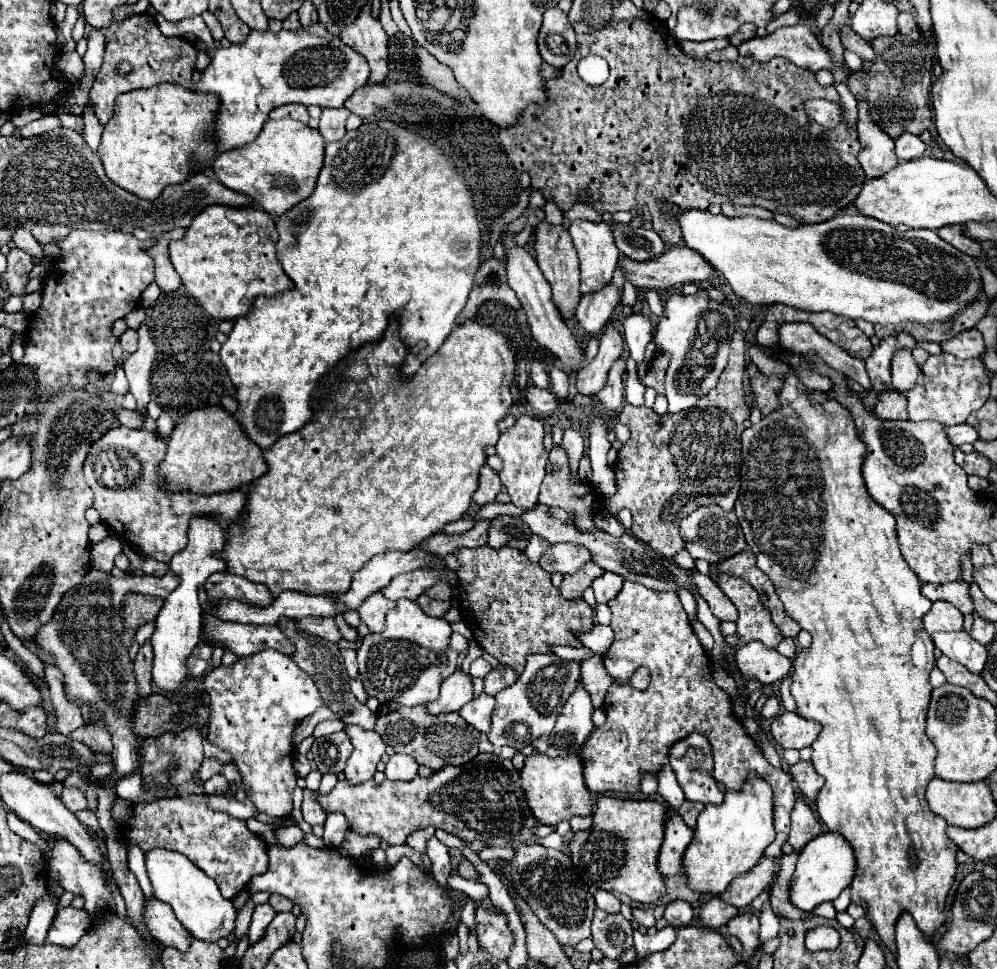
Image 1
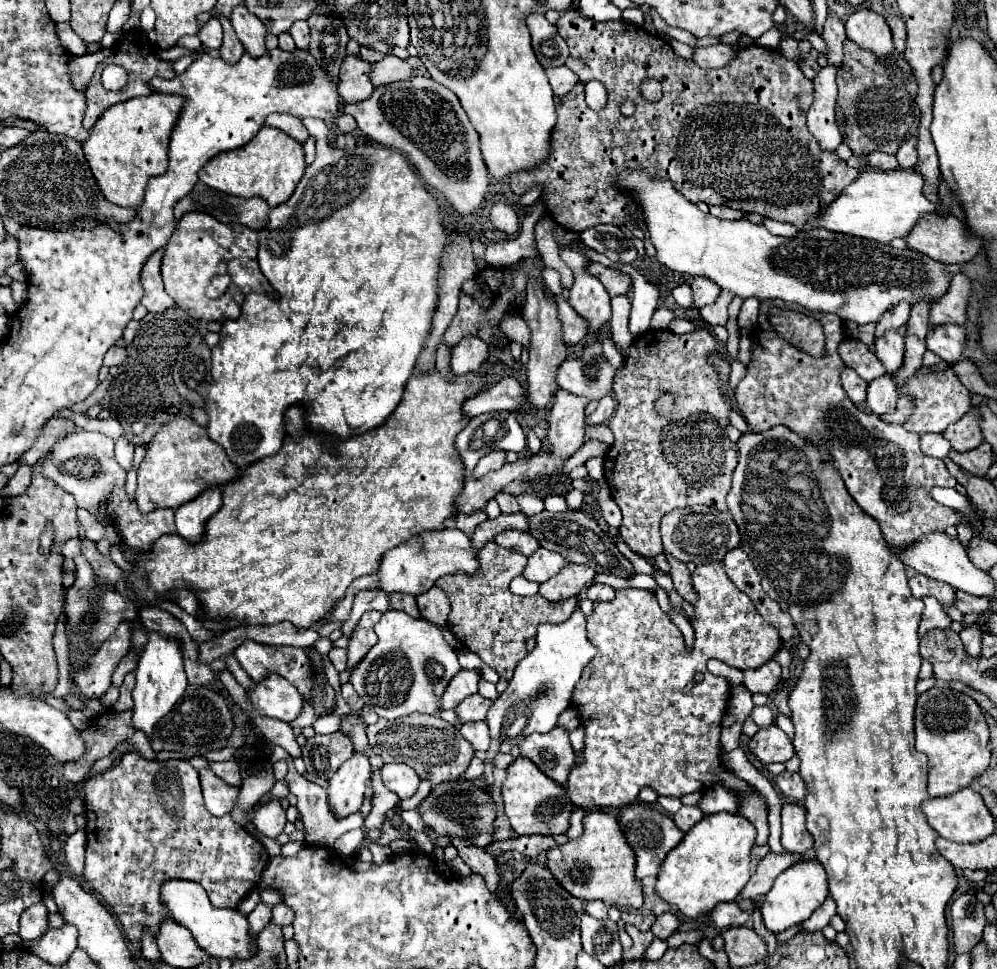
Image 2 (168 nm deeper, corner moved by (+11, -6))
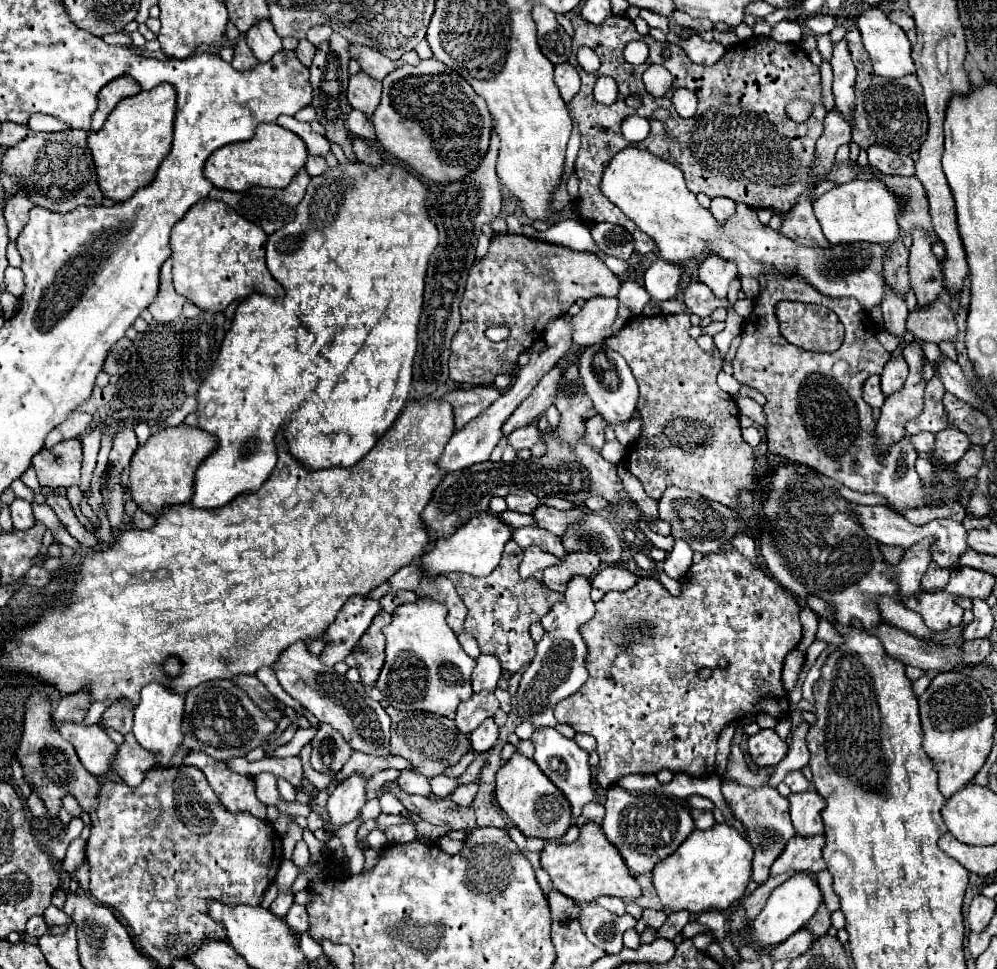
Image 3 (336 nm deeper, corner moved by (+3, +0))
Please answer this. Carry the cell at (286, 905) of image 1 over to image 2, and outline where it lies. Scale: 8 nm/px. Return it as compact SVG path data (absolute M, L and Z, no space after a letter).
M278 904L278 906L274 906L272 922L274 922L274 924L278 924L278 926L292 924L292 922L294 922L294 912L292 912L292 908L288 908L286 904Z

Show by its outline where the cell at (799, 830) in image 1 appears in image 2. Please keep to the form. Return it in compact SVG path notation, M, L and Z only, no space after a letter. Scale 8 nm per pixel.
M798 802L782 804L782 846L786 852L808 854L814 846L814 838L806 828L806 808Z

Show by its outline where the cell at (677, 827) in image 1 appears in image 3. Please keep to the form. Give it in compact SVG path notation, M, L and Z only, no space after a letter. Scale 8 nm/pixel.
M614 784L608 788L606 816L602 830L606 838L620 850L630 872L648 874L654 866L670 856L694 830L694 822L684 804L664 794L630 794L622 786Z

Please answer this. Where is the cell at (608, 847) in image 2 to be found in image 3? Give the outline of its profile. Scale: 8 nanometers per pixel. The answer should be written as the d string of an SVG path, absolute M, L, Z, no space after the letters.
M586 822L578 840L572 844L546 842L540 852L540 864L550 874L554 888L576 902L592 902L600 896L618 896L622 900L636 900L642 896L642 890L630 874L622 854L612 846L612 842L608 842L602 826L596 822Z

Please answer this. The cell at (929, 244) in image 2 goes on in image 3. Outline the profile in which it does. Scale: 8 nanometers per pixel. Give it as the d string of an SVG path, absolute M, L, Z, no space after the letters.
M872 170L878 178L882 178L884 182L888 182L888 186L892 190L896 190L898 194L906 192L906 212L900 218L900 230L904 234L910 234L914 228L922 228L924 232L928 232L928 236L932 238L932 242L938 242L936 232L932 230L932 218L930 218L930 208L928 208L928 198L924 192L924 186L920 184L920 180L916 176L884 176L876 170Z

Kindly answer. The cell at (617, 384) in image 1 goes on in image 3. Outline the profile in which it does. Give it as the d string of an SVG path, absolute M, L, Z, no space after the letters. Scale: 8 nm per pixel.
M596 414L586 422L586 442L596 450L604 446L604 428L606 428L606 422L604 418L600 418L600 414Z

